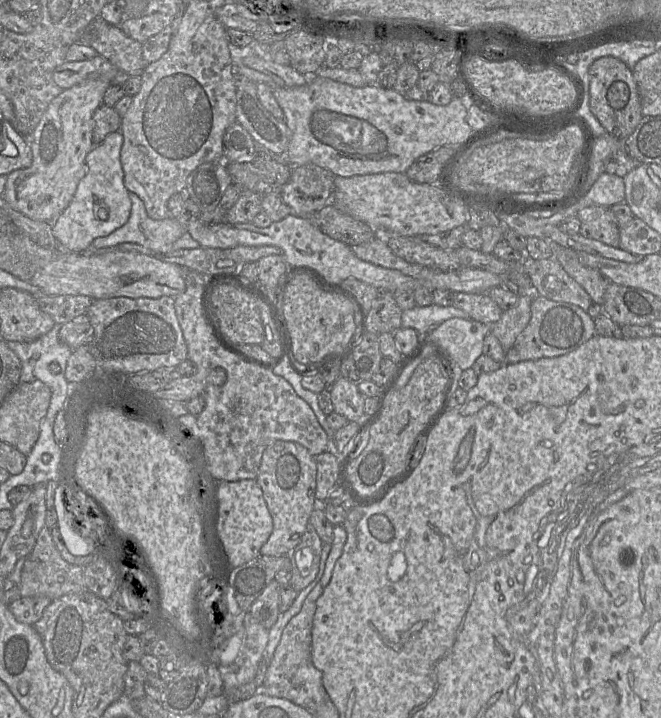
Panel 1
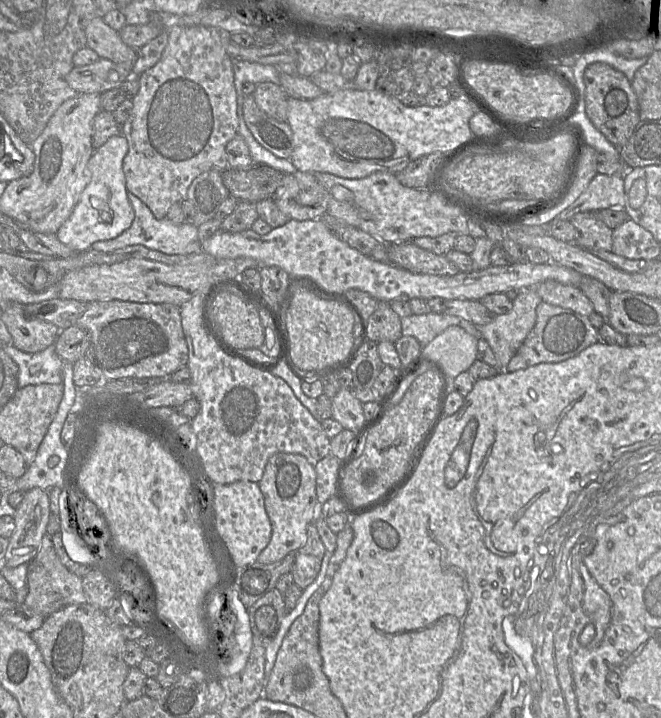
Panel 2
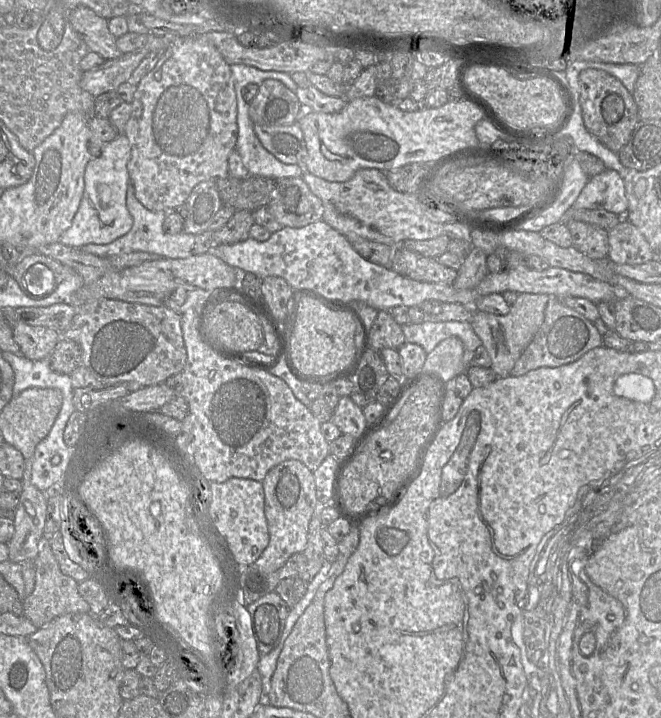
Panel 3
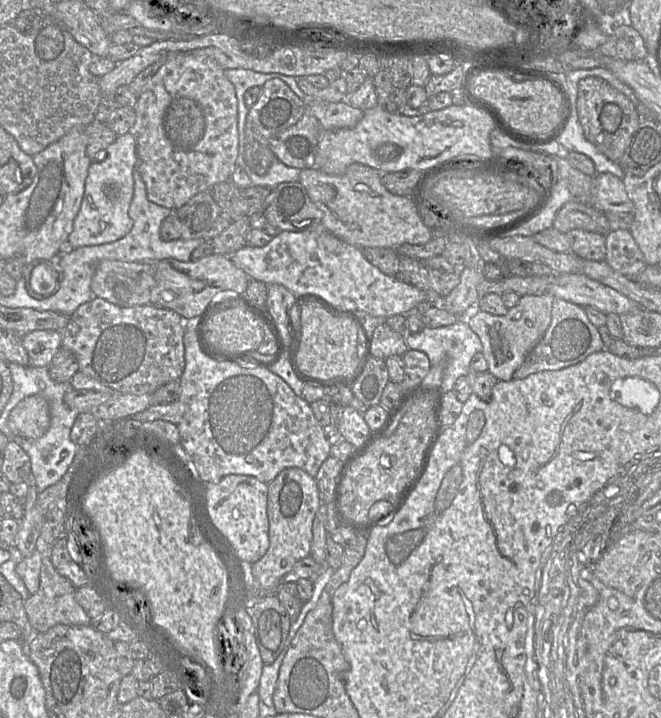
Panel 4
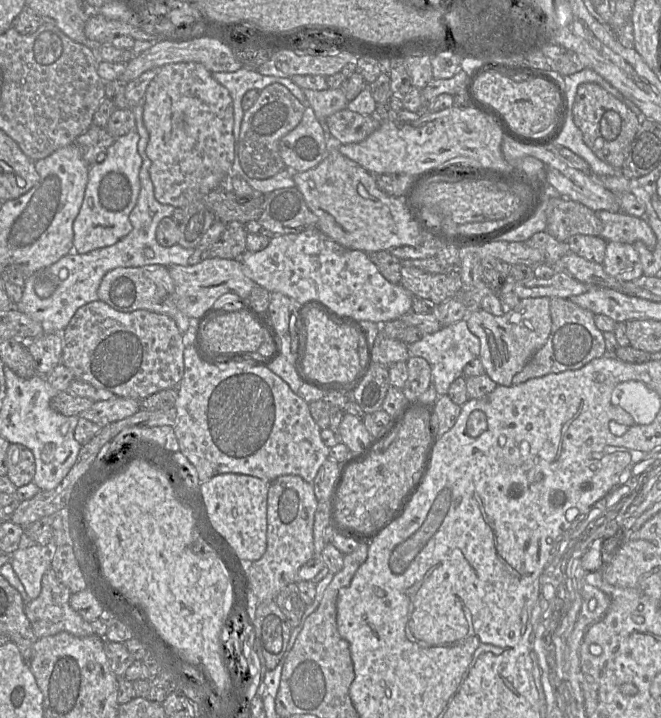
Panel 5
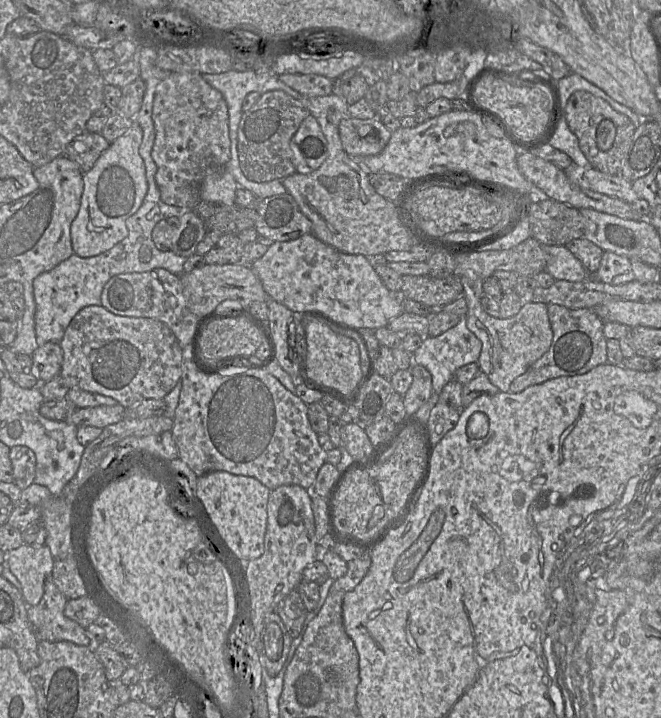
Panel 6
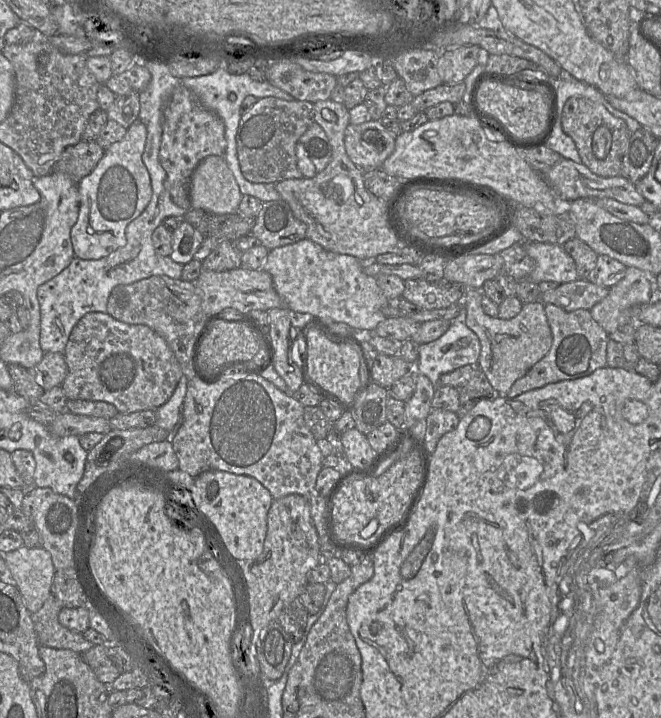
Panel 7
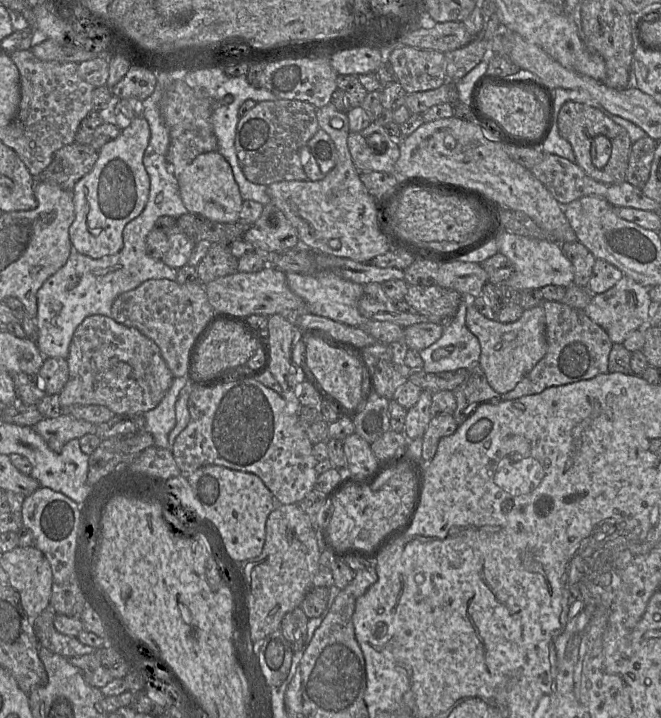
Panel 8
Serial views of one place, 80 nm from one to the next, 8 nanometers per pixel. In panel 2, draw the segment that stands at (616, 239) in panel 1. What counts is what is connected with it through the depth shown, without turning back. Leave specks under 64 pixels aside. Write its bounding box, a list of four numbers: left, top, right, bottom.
[570,212,612,251]

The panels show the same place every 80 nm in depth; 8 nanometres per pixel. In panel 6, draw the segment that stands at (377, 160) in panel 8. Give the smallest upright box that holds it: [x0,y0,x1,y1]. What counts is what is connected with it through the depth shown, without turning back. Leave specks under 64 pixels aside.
[339,117,391,157]

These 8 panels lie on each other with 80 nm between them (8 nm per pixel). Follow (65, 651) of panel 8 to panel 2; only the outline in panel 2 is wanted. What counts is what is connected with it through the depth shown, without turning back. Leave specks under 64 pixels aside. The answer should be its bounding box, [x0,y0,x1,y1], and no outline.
[23,534,87,618]

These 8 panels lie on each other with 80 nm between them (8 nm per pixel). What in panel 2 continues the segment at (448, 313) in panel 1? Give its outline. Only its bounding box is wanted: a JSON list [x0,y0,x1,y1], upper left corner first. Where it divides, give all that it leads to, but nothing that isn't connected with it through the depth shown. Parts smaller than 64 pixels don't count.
[400,312,481,346]

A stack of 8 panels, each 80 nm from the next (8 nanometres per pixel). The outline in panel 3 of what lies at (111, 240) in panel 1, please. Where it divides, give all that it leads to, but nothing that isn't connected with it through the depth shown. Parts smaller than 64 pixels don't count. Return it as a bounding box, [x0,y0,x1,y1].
[80,179,196,259]

